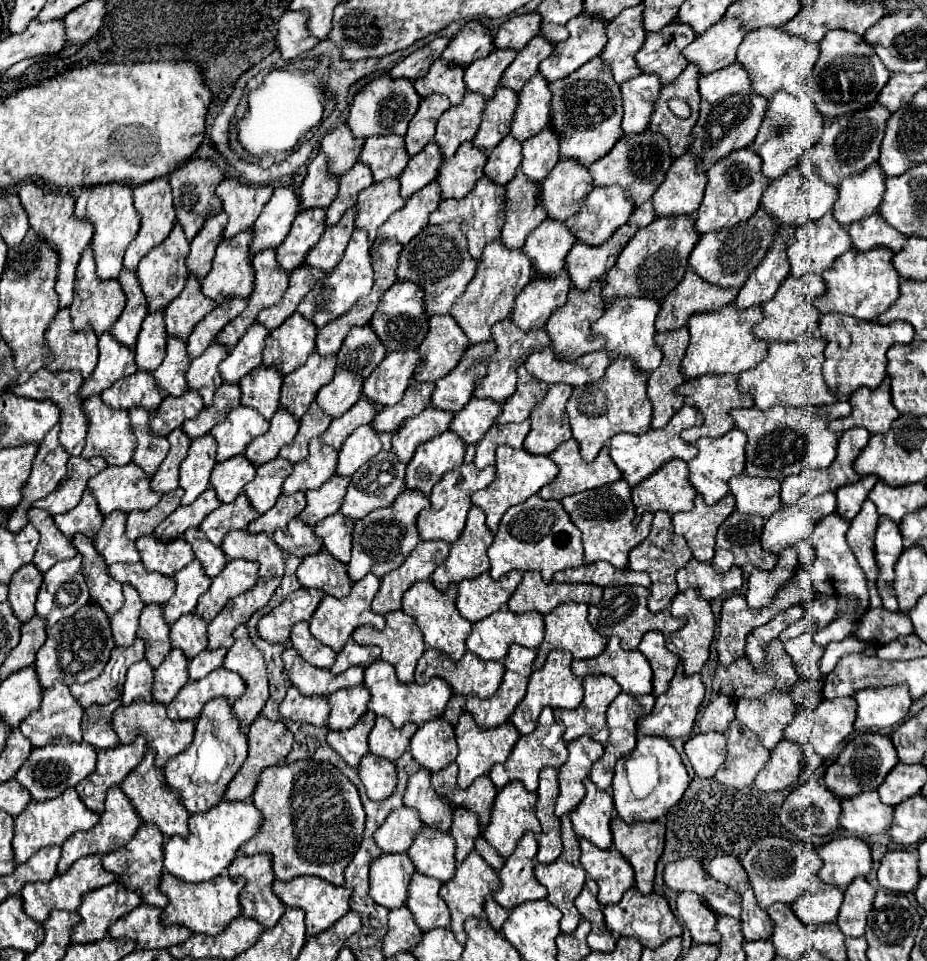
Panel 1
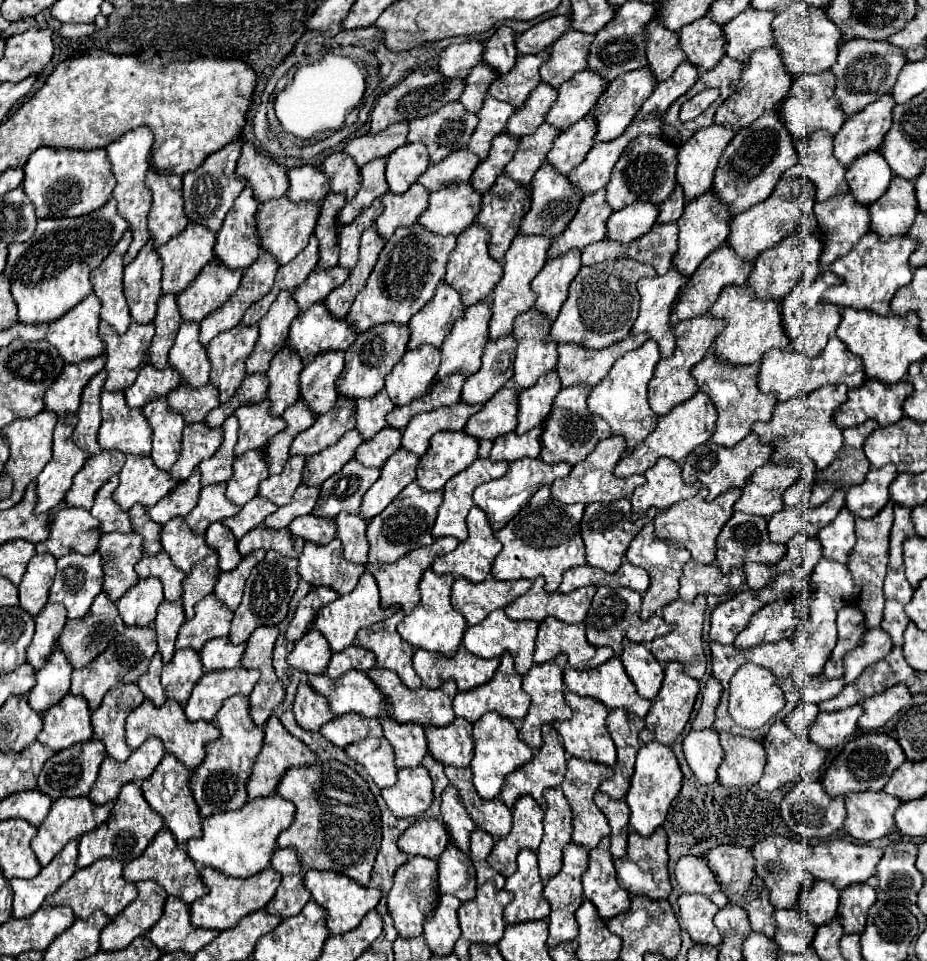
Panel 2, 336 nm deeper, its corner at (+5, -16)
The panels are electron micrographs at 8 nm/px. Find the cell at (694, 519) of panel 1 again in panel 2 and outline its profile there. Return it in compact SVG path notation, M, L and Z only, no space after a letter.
M703 486L693 498L681 500L667 510L661 510L657 518L653 520L655 524L655 534L661 540L667 540L671 544L677 544L679 548L685 548L691 552L691 558L699 564L713 564L715 562L715 542L717 536L723 528L723 524L733 516L733 504L741 496L741 488L731 488L717 496L715 500L707 500L707 488Z

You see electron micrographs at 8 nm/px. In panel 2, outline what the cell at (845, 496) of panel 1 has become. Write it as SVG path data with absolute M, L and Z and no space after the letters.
M893 464L871 468L863 484L851 486L847 490L845 506L849 508L849 512L859 518L873 518L877 512L881 512L889 502L889 484L895 480L895 476L897 468Z

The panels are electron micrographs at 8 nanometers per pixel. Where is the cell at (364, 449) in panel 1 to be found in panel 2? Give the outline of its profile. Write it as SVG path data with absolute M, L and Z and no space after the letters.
M383 428L379 434L375 434L371 440L365 440L357 452L355 452L355 460L359 460L365 466L371 468L379 468L385 464L385 460L397 450L401 448L401 438L403 438L403 430L397 428Z

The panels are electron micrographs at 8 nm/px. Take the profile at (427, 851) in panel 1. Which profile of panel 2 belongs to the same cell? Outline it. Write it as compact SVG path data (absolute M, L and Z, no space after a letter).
M449 844L439 856L439 892L457 896L461 902L473 900L477 890L475 868L469 854Z

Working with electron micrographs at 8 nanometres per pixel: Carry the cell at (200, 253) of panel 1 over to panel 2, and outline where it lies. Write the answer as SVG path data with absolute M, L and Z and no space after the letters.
M247 186L233 208L225 216L221 230L217 232L215 258L229 268L249 268L261 254L261 240L257 232L259 200L253 196L253 188Z

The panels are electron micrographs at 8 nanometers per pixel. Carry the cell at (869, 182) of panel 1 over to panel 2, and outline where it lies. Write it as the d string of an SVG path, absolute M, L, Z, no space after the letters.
M879 150L861 154L847 170L847 182L849 188L853 192L853 196L857 196L857 200L871 204L875 200L879 200L879 196L889 188L891 182L891 168L887 164L885 158L881 158Z

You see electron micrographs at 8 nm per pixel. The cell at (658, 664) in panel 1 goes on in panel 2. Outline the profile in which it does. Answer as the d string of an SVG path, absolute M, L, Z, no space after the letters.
M625 638L619 660L637 692L647 700L653 700L663 684L663 666L655 660L655 656L651 656L651 650L645 644L637 644Z

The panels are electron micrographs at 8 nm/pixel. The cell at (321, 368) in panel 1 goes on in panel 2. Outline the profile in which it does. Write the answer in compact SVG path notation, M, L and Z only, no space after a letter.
M333 350L317 356L301 372L301 398L315 414L329 412L337 402L335 380L343 370L343 350Z

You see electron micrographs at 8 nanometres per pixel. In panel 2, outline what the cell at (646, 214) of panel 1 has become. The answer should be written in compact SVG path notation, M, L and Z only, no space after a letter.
M677 184L673 194L659 206L659 224L663 222L675 222L681 218L683 214L683 208L685 208L685 194L683 194L683 188Z

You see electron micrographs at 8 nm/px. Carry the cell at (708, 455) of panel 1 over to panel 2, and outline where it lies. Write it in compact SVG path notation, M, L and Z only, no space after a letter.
M751 432L747 438L743 438L739 444L725 448L719 444L713 444L711 440L697 446L683 462L683 480L687 484L695 484L695 480L699 480L701 484L705 484L709 488L709 498L717 498L721 492L725 492L727 488L741 488L745 486L745 480L749 480L749 476L763 464L769 462L773 454L773 444L761 444L757 434Z

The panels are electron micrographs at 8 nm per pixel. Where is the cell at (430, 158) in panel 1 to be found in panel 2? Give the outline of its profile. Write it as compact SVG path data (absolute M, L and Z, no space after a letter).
M459 150L449 154L445 160L431 164L431 168L419 176L419 184L423 184L429 192L441 190L449 184L459 184L459 182L469 182L471 174L479 166L479 158L473 152Z

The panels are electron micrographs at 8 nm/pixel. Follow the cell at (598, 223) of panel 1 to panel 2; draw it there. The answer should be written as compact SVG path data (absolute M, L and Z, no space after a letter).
M637 202L627 208L617 210L607 220L607 236L615 242L629 244L651 230L659 216L659 208L655 204Z

